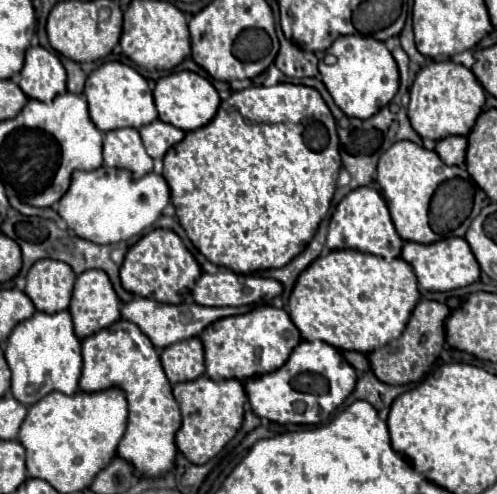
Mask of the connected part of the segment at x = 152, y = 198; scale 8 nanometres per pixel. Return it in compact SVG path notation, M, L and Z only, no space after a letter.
M102 165L94 171L74 171L64 197L58 201L58 215L82 239L92 243L118 243L142 233L150 227L170 201L170 187L162 175L154 171L134 179L128 169Z

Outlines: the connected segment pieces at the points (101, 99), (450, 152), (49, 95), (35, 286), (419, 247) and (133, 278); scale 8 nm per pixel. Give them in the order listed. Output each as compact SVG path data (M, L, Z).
M106 61L94 69L86 79L84 95L88 101L90 117L100 131L112 131L120 127L140 129L142 125L158 119L148 81L138 71L118 61Z
M448 135L440 141L436 141L434 151L444 159L448 165L464 165L464 155L466 155L466 137L462 135Z
M40 45L26 51L26 63L20 75L20 89L32 99L48 103L66 91L66 69L54 53Z
M40 259L26 275L26 295L34 307L44 313L68 309L76 273L64 261Z
M452 237L452 239L440 239L436 243L414 243L406 241L402 247L402 259L412 265L414 275L426 291L450 291L458 287L466 287L480 277L480 265L476 263L466 239L462 237Z
M154 229L138 243L129 246L128 253L119 268L120 282L126 291L156 299L160 303L182 303L200 277L202 269L192 253L184 247L182 239L172 229Z

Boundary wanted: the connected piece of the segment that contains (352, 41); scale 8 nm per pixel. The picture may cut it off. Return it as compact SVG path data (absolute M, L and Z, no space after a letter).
M344 35L332 43L332 47L326 51L336 57L334 65L326 65L320 61L318 69L322 73L322 81L326 89L330 91L336 105L348 115L348 117L360 117L368 119L372 117L380 107L388 105L390 99L398 91L398 67L392 57L392 53L386 49L382 41L376 41L372 37L362 35Z

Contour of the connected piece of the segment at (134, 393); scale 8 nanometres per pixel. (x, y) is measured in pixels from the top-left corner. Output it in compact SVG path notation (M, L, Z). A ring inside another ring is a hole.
M116 321L110 327L82 339L82 377L80 389L86 393L120 387L128 401L128 429L118 445L118 455L132 461L136 473L158 477L164 475L176 457L174 433L180 427L180 409L172 395L172 385L164 375L156 347L130 321Z

